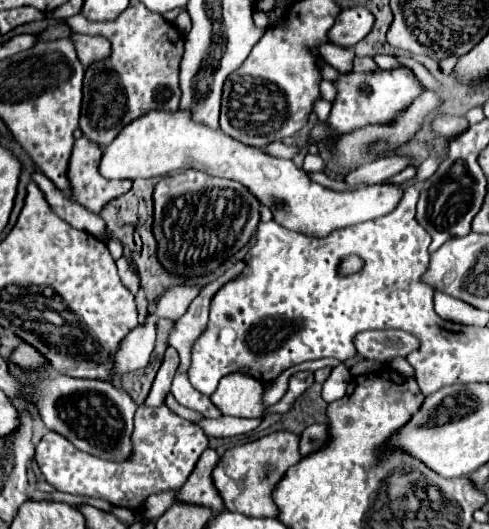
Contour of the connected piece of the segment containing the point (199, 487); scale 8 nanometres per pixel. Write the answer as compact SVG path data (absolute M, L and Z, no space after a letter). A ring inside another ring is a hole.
M207 448L201 454L197 468L191 472L189 480L179 490L177 500L187 502L187 504L201 504L201 506L211 508L213 512L221 512L225 506L223 506L223 500L221 500L219 492L215 490L215 484L211 478L211 472L217 466L217 462L219 462L219 454L211 448Z

